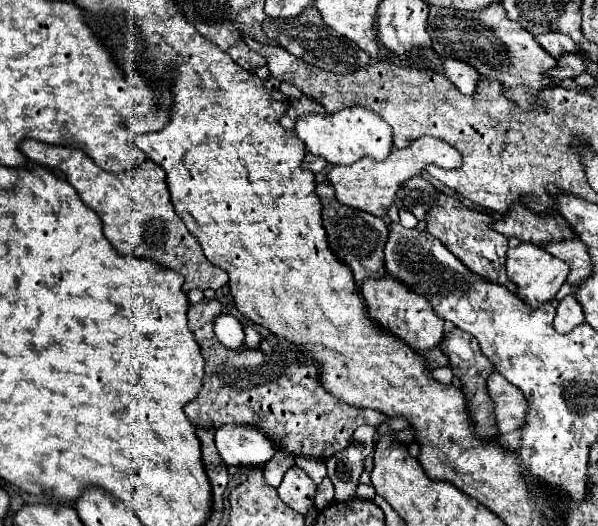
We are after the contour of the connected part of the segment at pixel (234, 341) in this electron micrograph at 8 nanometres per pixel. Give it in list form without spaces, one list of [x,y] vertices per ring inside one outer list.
[[[220,314],[214,320],[214,332],[218,336],[218,340],[222,344],[226,344],[228,348],[238,350],[244,344],[244,332],[242,332],[242,324],[230,316],[230,314]]]

